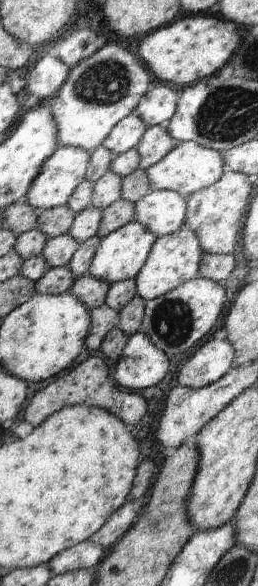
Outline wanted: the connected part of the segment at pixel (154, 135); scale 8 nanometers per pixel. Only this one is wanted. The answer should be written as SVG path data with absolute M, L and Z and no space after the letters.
M160 126L147 128L135 147L140 157L139 169L146 170L160 162L169 150L175 149L179 144L180 141L171 137L167 129Z

